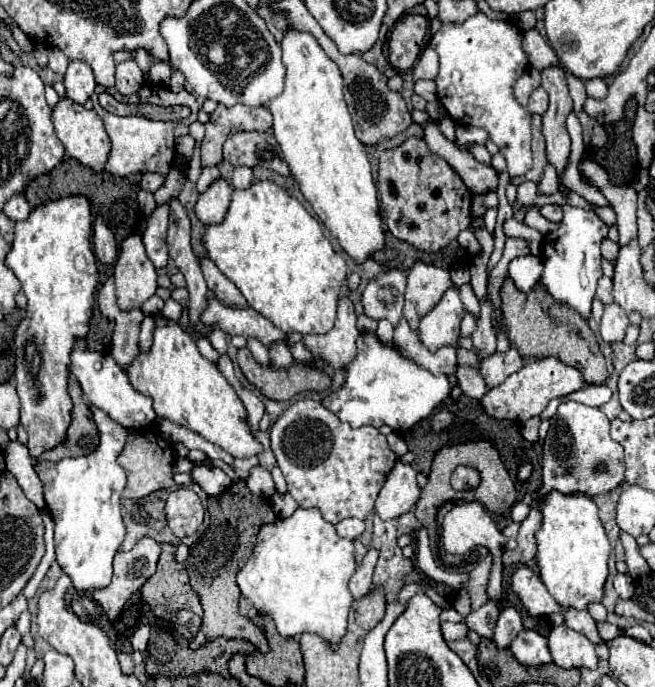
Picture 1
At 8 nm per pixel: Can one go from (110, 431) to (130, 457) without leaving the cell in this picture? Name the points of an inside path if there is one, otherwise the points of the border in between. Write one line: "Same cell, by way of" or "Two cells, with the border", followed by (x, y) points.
Two cells, with the border (121, 498), (121, 494), (128, 483), (128, 475), (126, 475), (124, 468), (118, 465), (117, 458), (126, 444), (128, 431)

